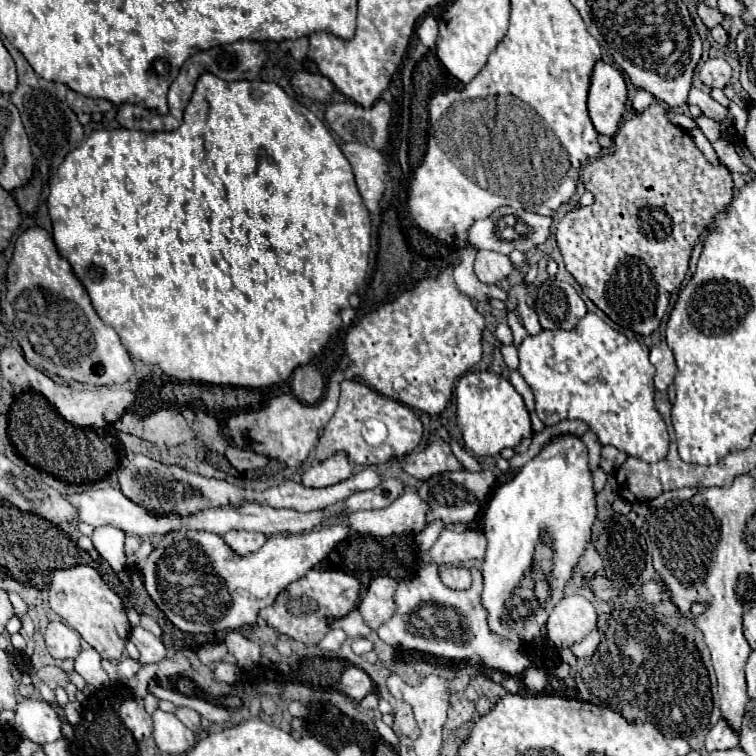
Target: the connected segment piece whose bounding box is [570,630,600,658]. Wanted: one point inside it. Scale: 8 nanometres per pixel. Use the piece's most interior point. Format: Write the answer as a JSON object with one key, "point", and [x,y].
{"point":[585,649]}

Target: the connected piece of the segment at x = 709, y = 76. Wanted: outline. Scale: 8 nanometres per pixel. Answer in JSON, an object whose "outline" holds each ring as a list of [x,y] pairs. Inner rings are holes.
{"outline":[[[710,58],[700,68],[700,80],[710,88],[724,88],[732,78],[732,68],[724,58]]]}

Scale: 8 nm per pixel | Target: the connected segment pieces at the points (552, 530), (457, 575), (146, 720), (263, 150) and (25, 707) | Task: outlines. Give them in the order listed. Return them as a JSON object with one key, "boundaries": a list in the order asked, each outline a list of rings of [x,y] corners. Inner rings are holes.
{"boundaries":[[[[554,438],[548,446],[544,446],[544,450],[532,458],[528,464],[524,464],[520,468],[520,472],[508,482],[508,484],[502,484],[496,494],[492,496],[488,508],[486,508],[486,514],[484,514],[484,536],[488,540],[488,548],[486,548],[486,556],[484,556],[484,564],[482,564],[482,576],[484,576],[484,586],[482,586],[482,594],[480,594],[480,604],[488,610],[488,628],[490,632],[498,634],[500,638],[504,640],[510,640],[510,642],[530,642],[534,638],[538,638],[544,628],[546,628],[546,620],[552,612],[552,608],[564,598],[564,588],[566,584],[572,580],[572,574],[574,574],[574,568],[580,560],[580,556],[584,554],[588,542],[590,542],[590,528],[596,520],[596,492],[592,488],[592,474],[588,470],[588,452],[584,450],[584,444],[580,442],[580,438]]],[[[448,566],[440,570],[440,580],[452,590],[468,590],[472,584],[470,572],[462,566]]],[[[126,700],[118,708],[118,714],[120,714],[122,722],[126,724],[126,728],[134,734],[136,740],[148,740],[150,738],[150,734],[152,734],[152,718],[144,710],[142,700]]],[[[206,72],[196,82],[194,96],[192,96],[192,100],[190,100],[190,104],[188,104],[188,108],[184,112],[184,122],[180,124],[178,130],[172,130],[172,132],[136,132],[136,130],[116,128],[92,132],[76,150],[72,150],[64,158],[64,162],[60,164],[56,174],[52,176],[52,180],[50,180],[50,194],[48,194],[48,212],[50,212],[50,220],[52,220],[52,228],[54,228],[54,242],[56,242],[58,254],[70,262],[74,274],[84,284],[86,292],[90,294],[90,300],[92,300],[92,306],[94,306],[96,314],[108,326],[112,326],[118,332],[124,348],[128,350],[128,354],[132,358],[142,360],[144,364],[150,364],[150,366],[160,366],[164,374],[168,374],[172,378],[178,378],[178,380],[184,380],[184,382],[196,380],[196,382],[208,382],[208,384],[218,384],[218,386],[244,386],[244,388],[264,388],[264,386],[286,382],[292,376],[294,368],[308,364],[326,346],[330,336],[340,330],[342,320],[340,320],[338,312],[348,306],[348,296],[354,294],[366,281],[370,253],[370,212],[362,204],[362,198],[358,194],[358,188],[356,188],[356,182],[354,182],[354,174],[352,174],[352,166],[346,160],[346,156],[342,154],[342,150],[338,148],[338,144],[334,142],[334,138],[328,132],[328,128],[322,124],[322,120],[318,120],[304,104],[300,104],[294,98],[290,98],[274,82],[262,82],[262,80],[226,82],[226,80]]],[[[22,700],[16,710],[14,726],[22,738],[30,738],[36,744],[56,742],[62,738],[62,720],[56,710],[44,700]]]]}

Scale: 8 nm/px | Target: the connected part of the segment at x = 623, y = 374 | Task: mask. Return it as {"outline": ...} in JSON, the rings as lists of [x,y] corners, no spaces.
{"outline":[[[588,312],[578,322],[576,330],[542,330],[536,336],[528,336],[518,348],[518,358],[518,372],[530,386],[536,400],[536,414],[546,426],[554,426],[562,420],[582,420],[598,436],[602,446],[612,444],[620,452],[648,464],[668,454],[668,432],[654,406],[654,366],[648,360],[648,348],[638,340],[628,340],[624,334],[612,330],[602,318]]]}

